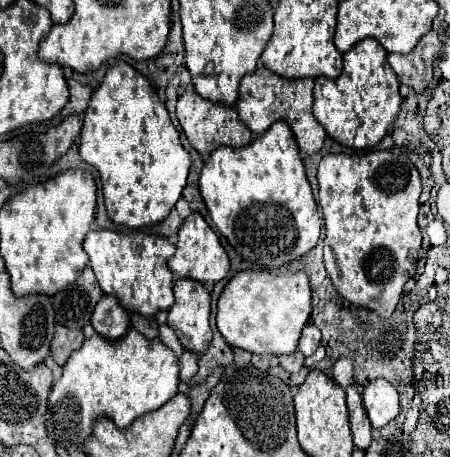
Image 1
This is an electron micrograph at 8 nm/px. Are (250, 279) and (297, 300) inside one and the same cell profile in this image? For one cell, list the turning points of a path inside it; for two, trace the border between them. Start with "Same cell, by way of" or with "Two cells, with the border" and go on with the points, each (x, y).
Same cell, by way of (274, 295)

